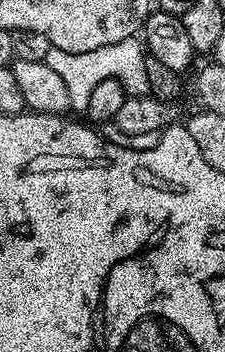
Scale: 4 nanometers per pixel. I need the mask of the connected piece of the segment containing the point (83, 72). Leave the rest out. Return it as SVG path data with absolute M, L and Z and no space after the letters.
M132 37L125 41L117 41L117 45L105 45L105 49L93 49L89 53L65 53L65 49L51 46L45 62L49 69L57 69L65 86L69 88L69 101L72 108L81 113L87 111L89 101L93 97L93 89L106 79L117 79L127 90L128 96L138 97L148 94L146 81L146 61L148 54L144 44L138 38Z

